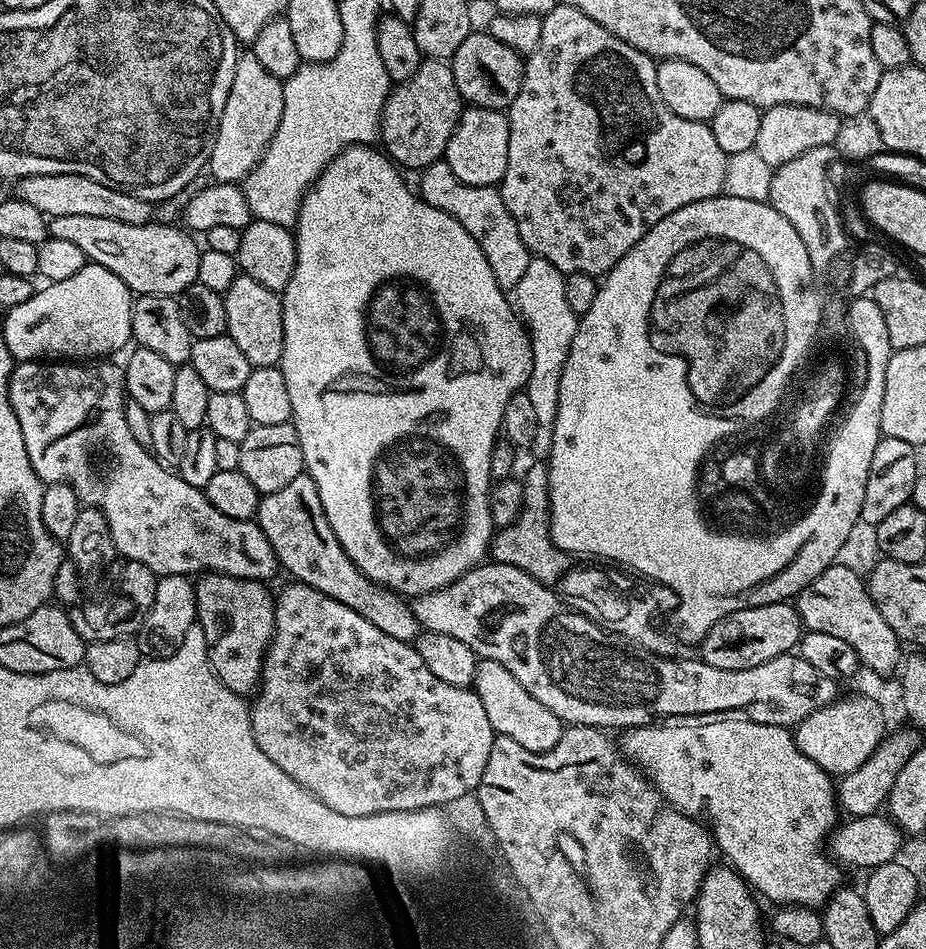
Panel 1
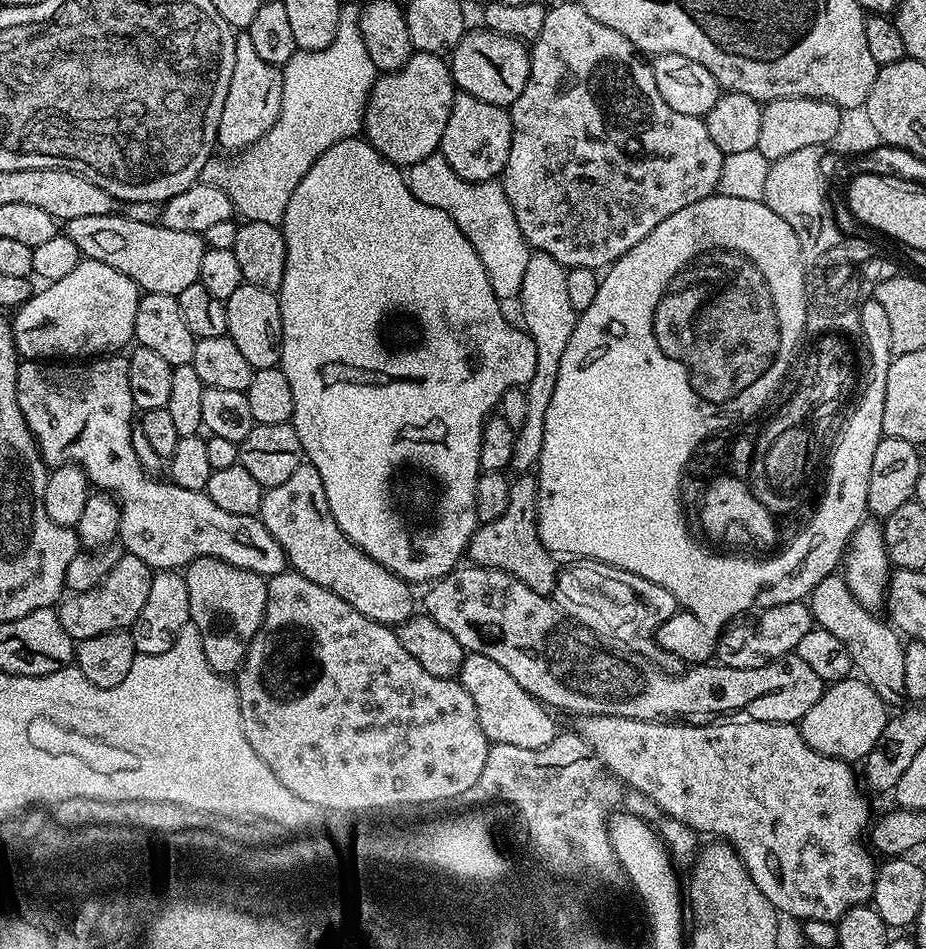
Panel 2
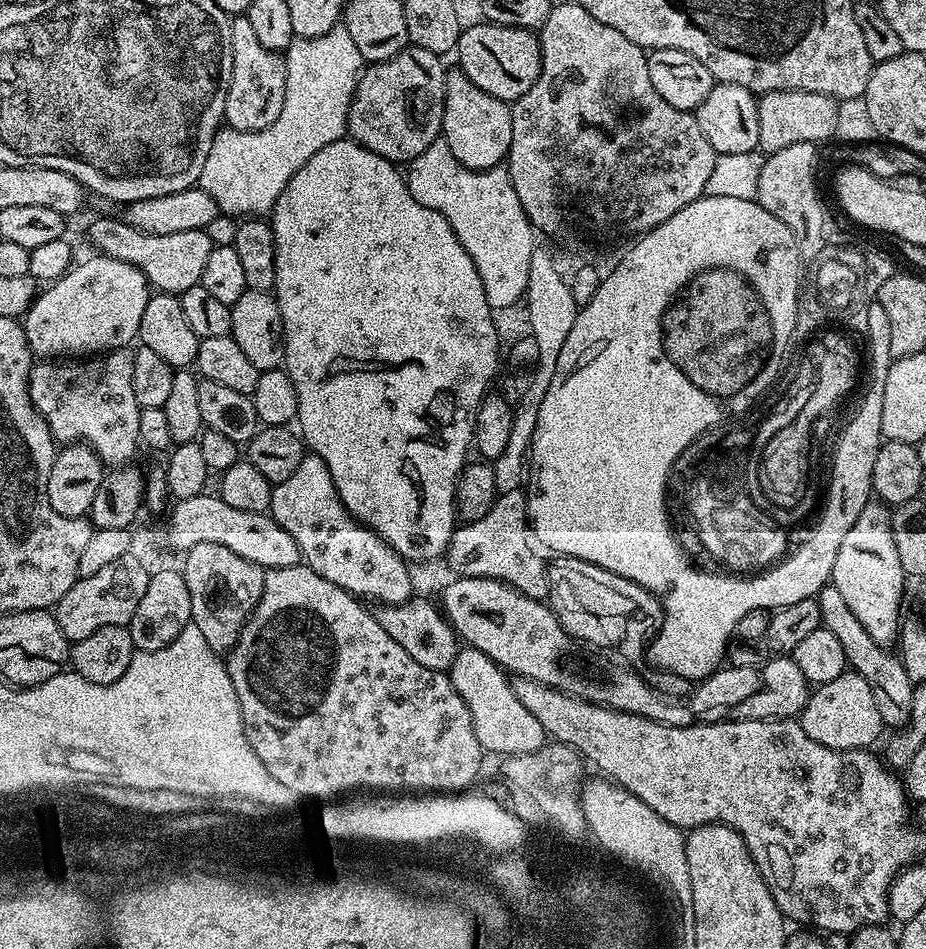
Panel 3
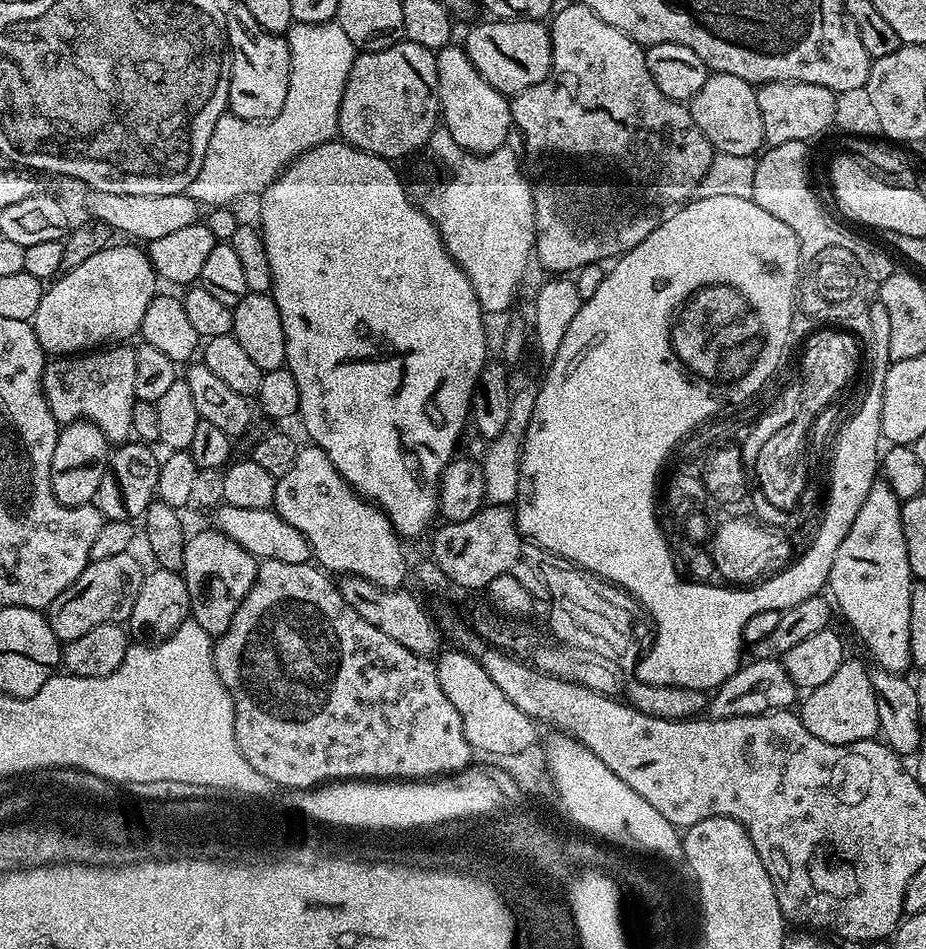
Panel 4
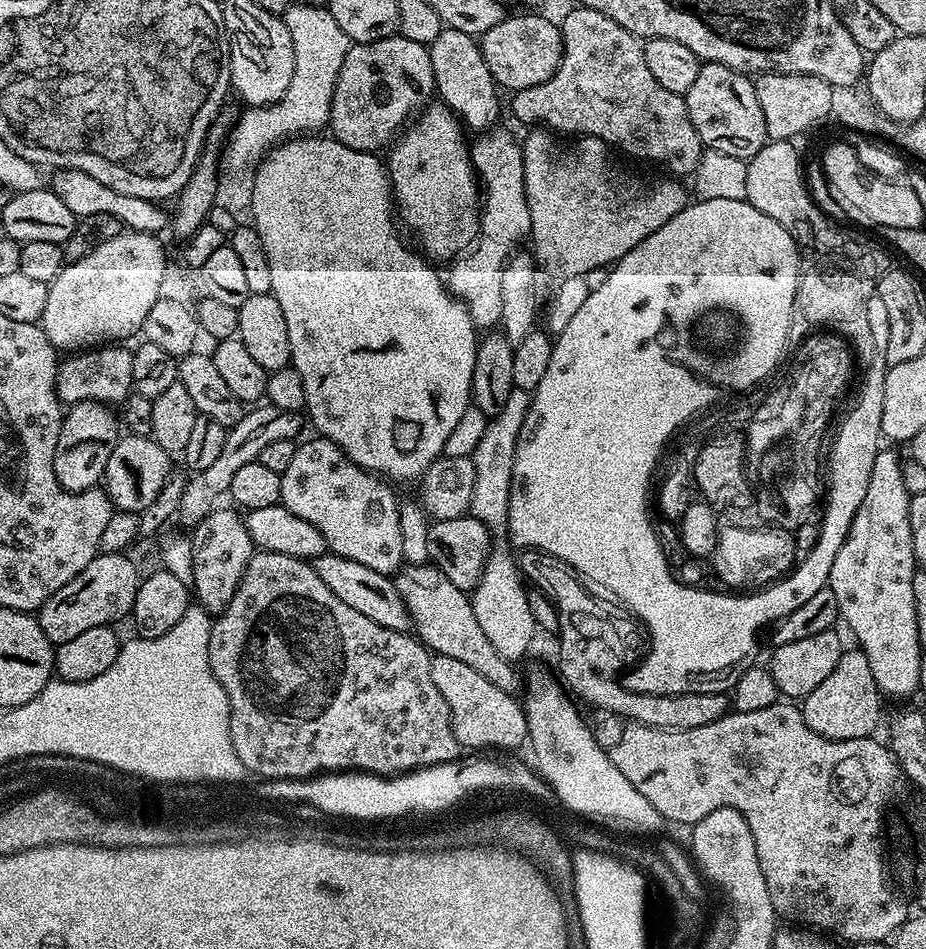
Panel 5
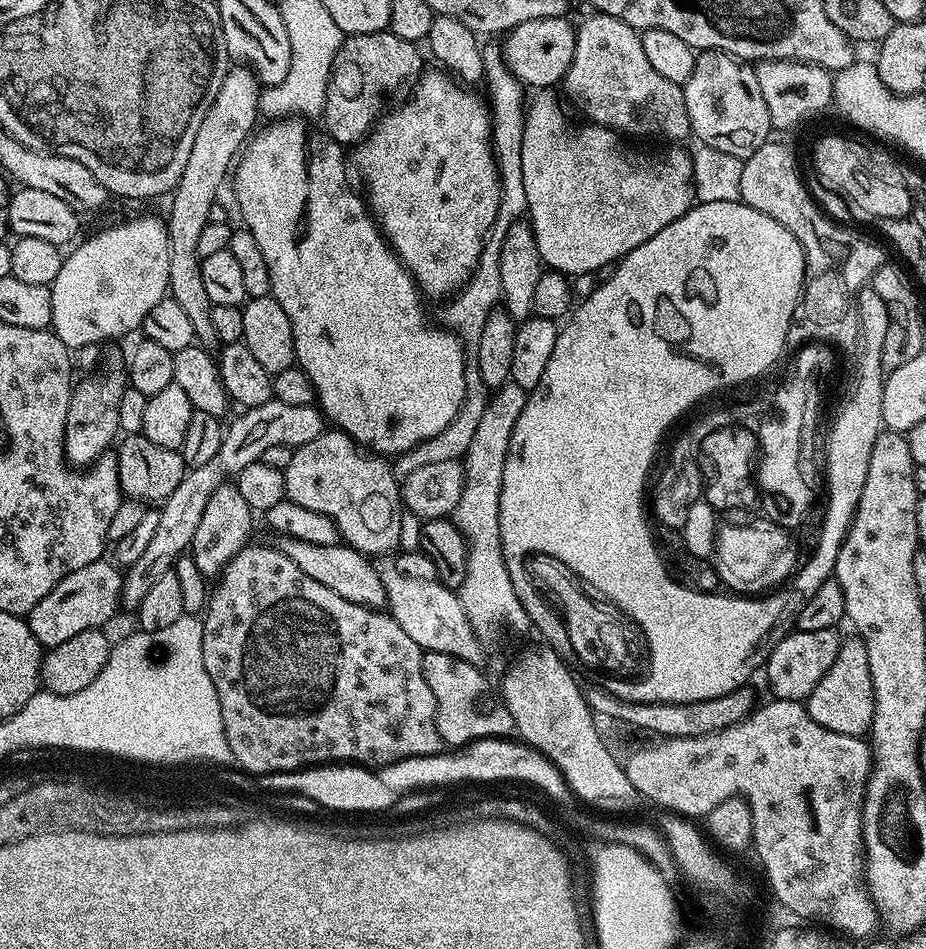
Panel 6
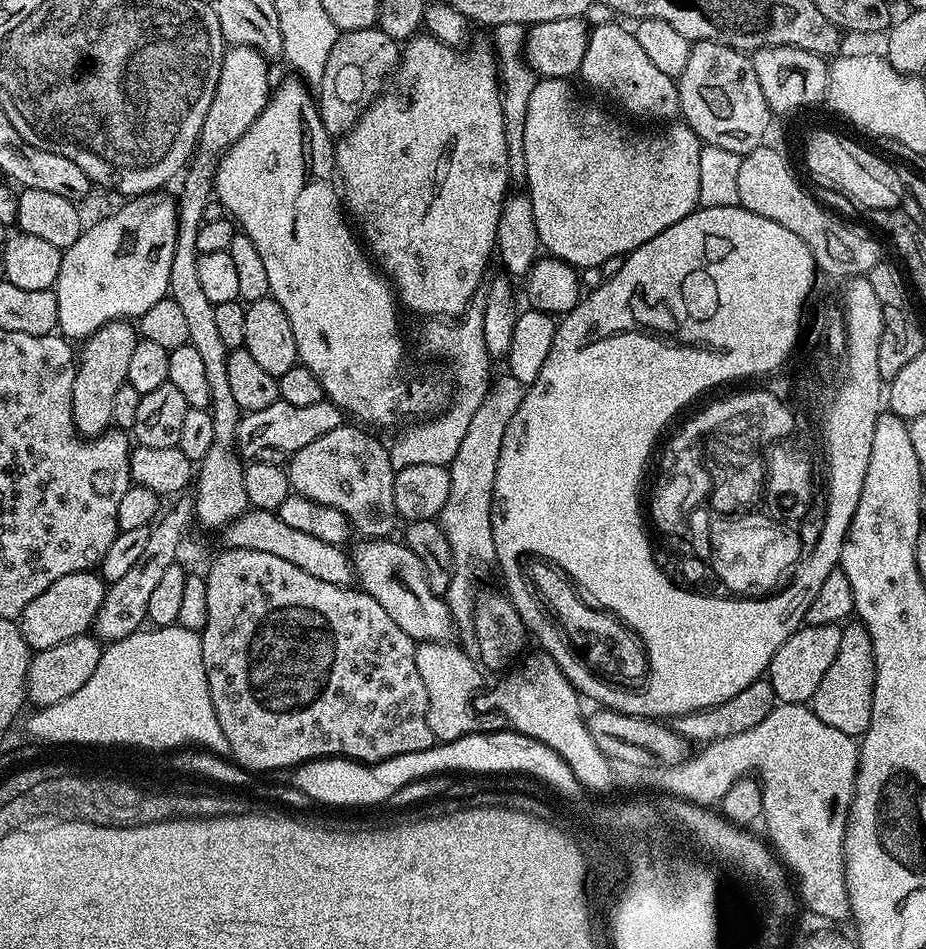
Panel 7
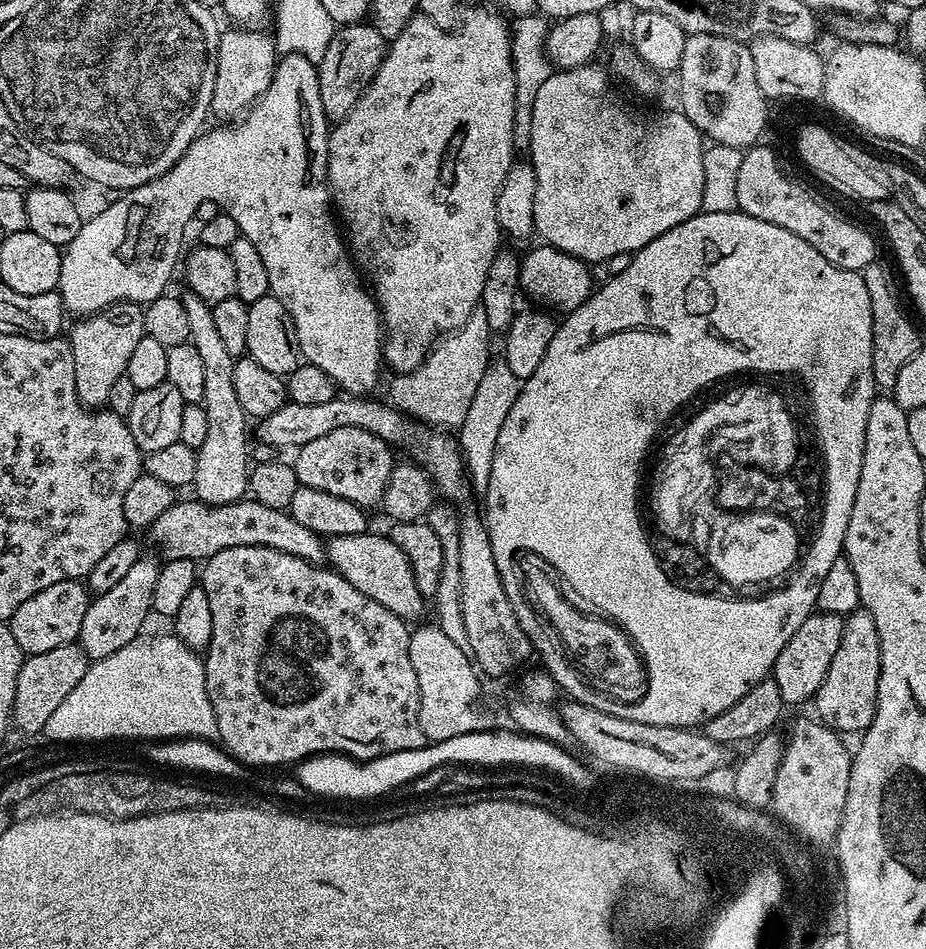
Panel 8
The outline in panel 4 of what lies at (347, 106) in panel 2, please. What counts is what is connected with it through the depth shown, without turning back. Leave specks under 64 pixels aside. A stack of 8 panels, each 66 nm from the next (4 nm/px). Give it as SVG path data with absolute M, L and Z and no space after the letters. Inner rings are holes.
M335 22L326 24L293 23L286 33L290 50L290 86L286 90L286 102L282 102L282 110L274 118L263 122L243 120L231 114L218 118L214 126L214 134L210 134L210 146L206 146L206 158L202 158L202 166L190 182L186 195L194 198L197 204L209 209L231 205L231 200L239 196L252 196L263 193L280 177L281 172L297 160L303 152L314 146L327 144L338 132L338 110L342 106L342 94L346 86L346 78L350 74L350 66L354 66L358 49L346 38L342 26Z

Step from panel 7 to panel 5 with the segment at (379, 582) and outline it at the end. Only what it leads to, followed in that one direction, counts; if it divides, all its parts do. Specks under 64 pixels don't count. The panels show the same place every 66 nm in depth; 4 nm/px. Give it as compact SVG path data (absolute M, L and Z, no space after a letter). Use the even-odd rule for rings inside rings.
M431 563L412 564L401 567L395 573L396 589L402 594L402 602L406 602L409 621L414 625L415 635L429 653L437 656L449 656L466 666L478 670L486 682L498 686L498 690L506 690L513 694L522 688L522 676L516 673L517 665L504 660L490 638L482 634L482 626L478 626L478 618L474 618L474 610L469 593L458 590L446 574L442 574Z

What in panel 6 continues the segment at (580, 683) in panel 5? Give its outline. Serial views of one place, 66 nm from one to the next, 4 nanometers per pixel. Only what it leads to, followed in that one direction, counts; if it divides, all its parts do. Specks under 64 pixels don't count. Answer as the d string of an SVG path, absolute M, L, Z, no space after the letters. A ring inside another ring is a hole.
M607 687L583 689L584 700L597 717L605 716L608 720L617 720L620 724L629 724L640 732L649 732L649 737L673 740L674 738L698 738L702 734L714 734L742 722L757 707L758 699L751 692L751 687L736 688L730 694L718 698L706 698L698 702L675 704L674 702L646 702L635 704L619 700Z

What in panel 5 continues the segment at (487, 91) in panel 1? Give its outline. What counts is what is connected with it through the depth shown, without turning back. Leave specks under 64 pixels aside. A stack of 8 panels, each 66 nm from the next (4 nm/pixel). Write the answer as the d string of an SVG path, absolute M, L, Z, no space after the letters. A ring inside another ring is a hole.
M508 14L498 26L479 37L482 58L490 66L490 74L501 89L519 90L546 82L558 70L564 53L564 39L557 21L547 20L544 14Z

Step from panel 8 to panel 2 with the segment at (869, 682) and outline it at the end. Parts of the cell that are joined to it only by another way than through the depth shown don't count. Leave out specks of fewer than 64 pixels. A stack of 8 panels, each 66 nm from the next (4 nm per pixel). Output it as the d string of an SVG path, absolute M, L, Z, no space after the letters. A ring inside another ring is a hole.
M849 678L829 683L822 698L818 698L818 702L814 702L814 706L810 706L810 710L806 710L804 717L798 721L798 727L802 738L818 754L832 756L835 760L860 762L870 754L870 750L874 750L874 742L882 738L882 730L888 725L889 719L889 705L884 704L882 698L878 698L878 694L868 685L868 681L863 678Z

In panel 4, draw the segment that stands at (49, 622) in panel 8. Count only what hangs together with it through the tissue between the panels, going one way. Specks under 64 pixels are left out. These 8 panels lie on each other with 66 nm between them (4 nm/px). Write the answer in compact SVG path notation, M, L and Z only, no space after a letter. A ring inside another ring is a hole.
M131 551L114 554L114 558L89 560L86 570L52 600L46 609L50 622L50 630L61 642L74 638L82 638L86 630L94 630L94 626L103 624L123 625L130 618L130 610L134 610L134 602L138 599L138 590L142 590L145 565L142 566L132 557Z

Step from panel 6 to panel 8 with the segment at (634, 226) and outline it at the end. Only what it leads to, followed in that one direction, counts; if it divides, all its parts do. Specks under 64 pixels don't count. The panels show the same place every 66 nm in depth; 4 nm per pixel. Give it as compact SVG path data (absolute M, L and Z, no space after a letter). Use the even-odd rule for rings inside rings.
M599 63L583 64L577 68L566 68L553 71L546 82L542 82L538 90L538 98L534 98L534 114L530 122L530 134L528 135L527 151L532 151L530 163L534 174L538 178L538 186L534 190L534 222L536 223L535 235L545 245L556 247L574 258L587 262L589 265L597 264L603 260L614 258L614 254L635 254L642 250L658 234L666 234L674 226L686 222L691 216L696 215L702 209L702 158L706 147L702 139L702 133L684 117L683 111L676 112L631 112L622 101L616 97L612 89L613 81L607 67L599 68Z

